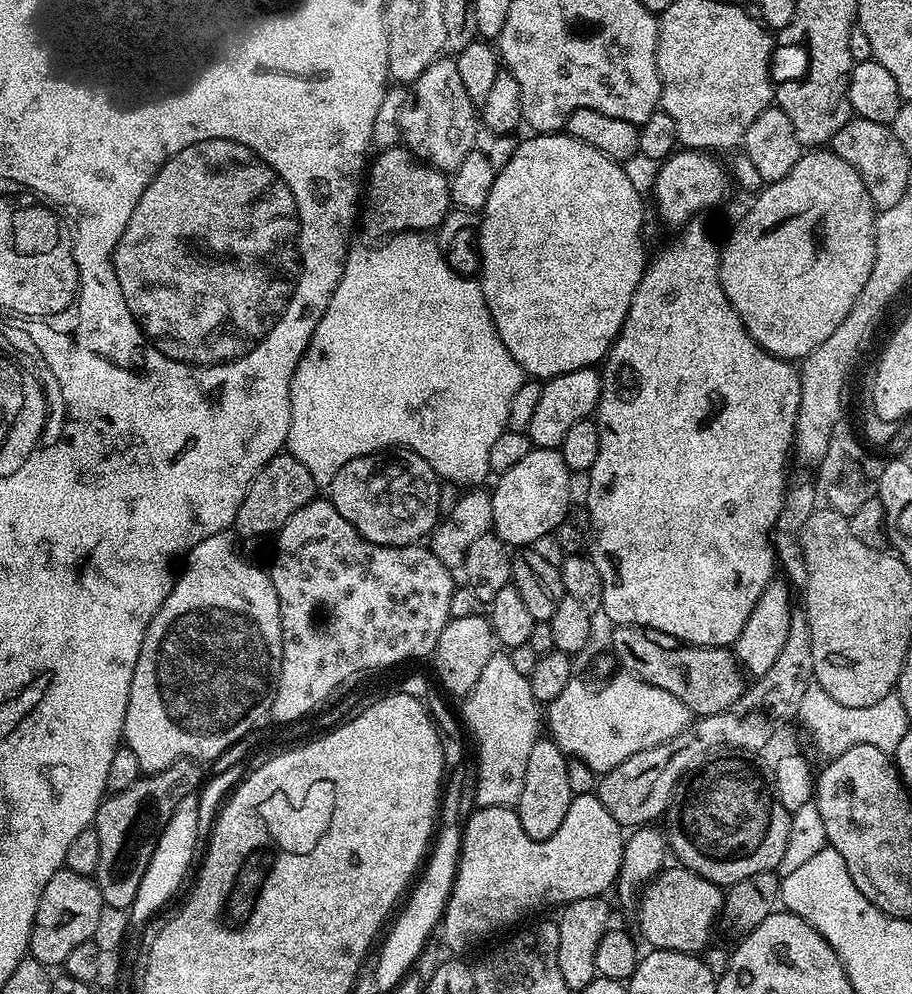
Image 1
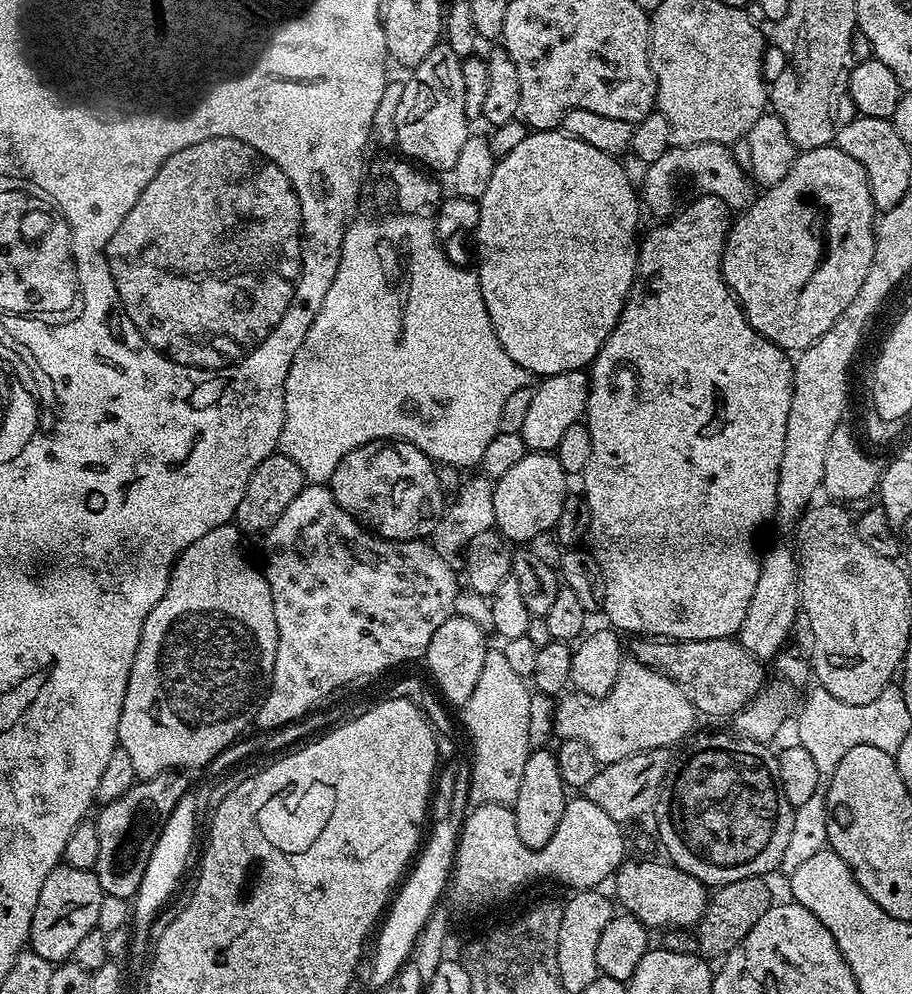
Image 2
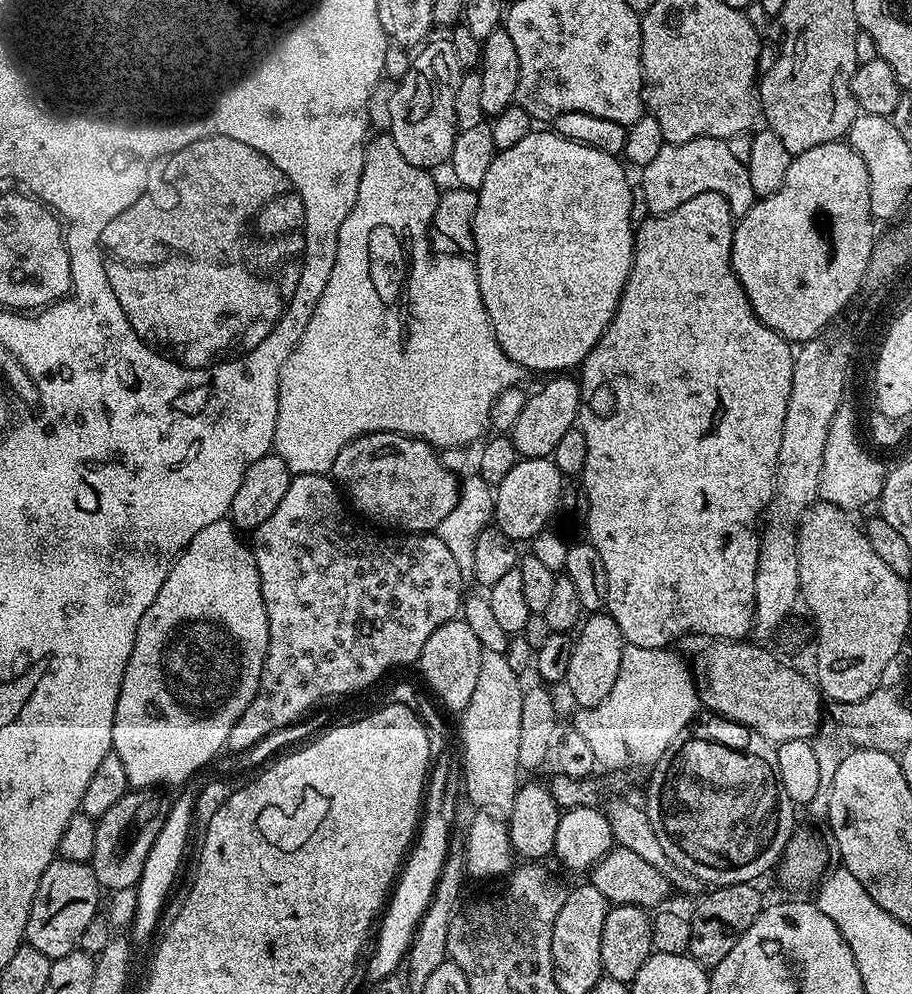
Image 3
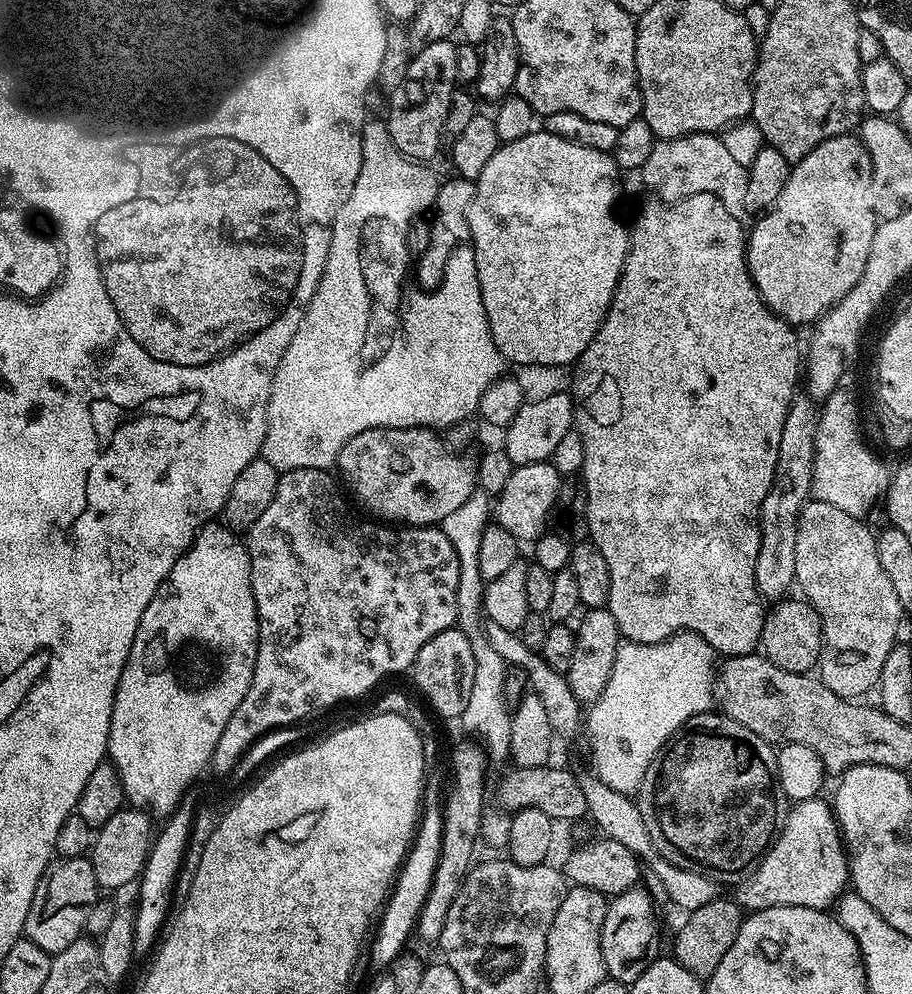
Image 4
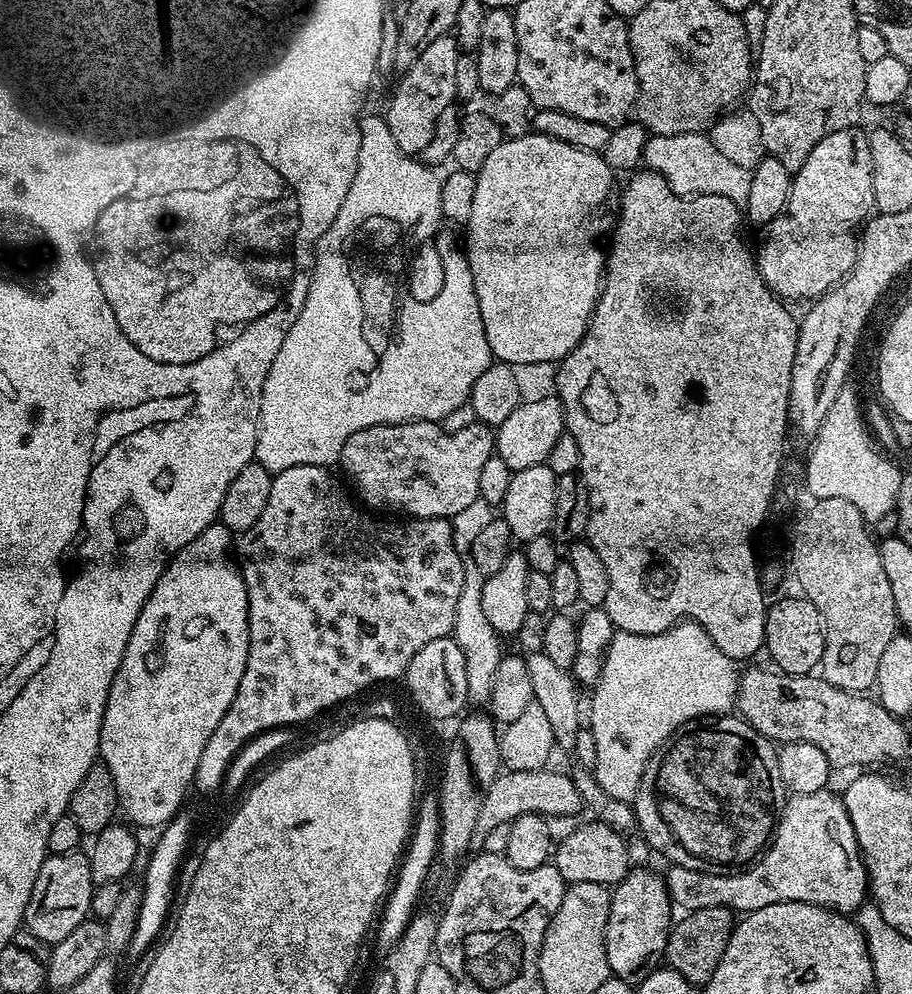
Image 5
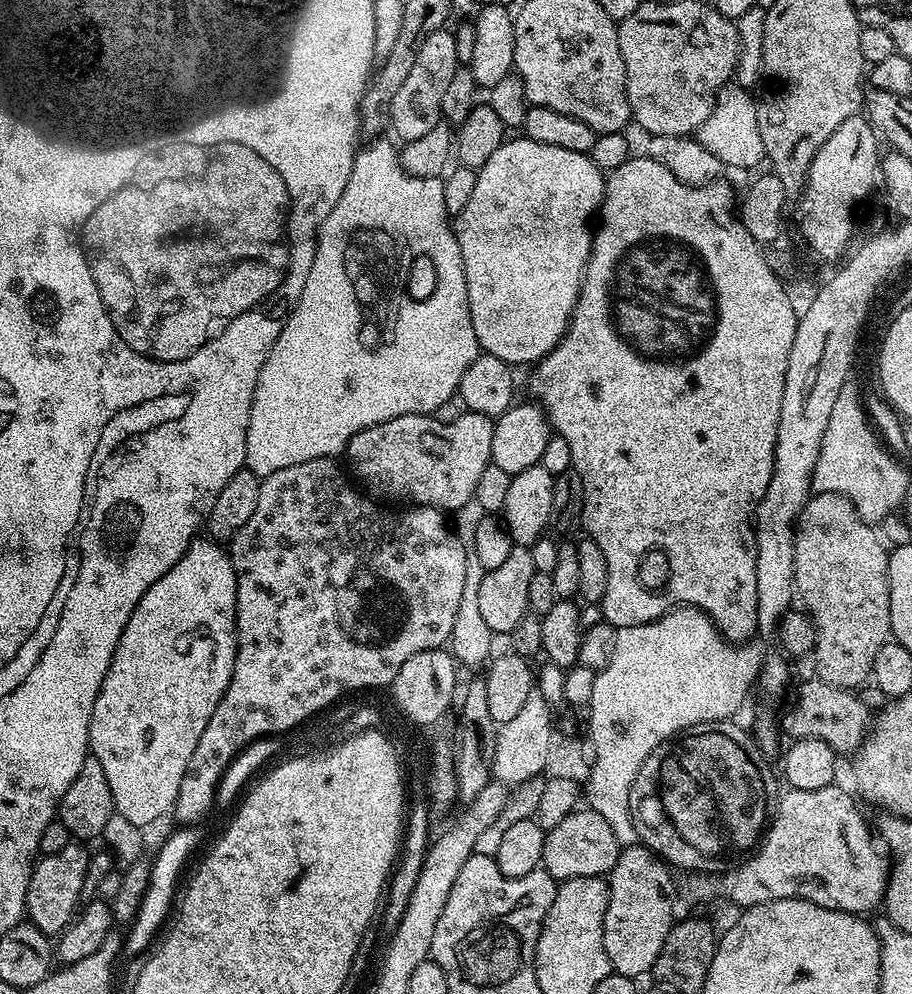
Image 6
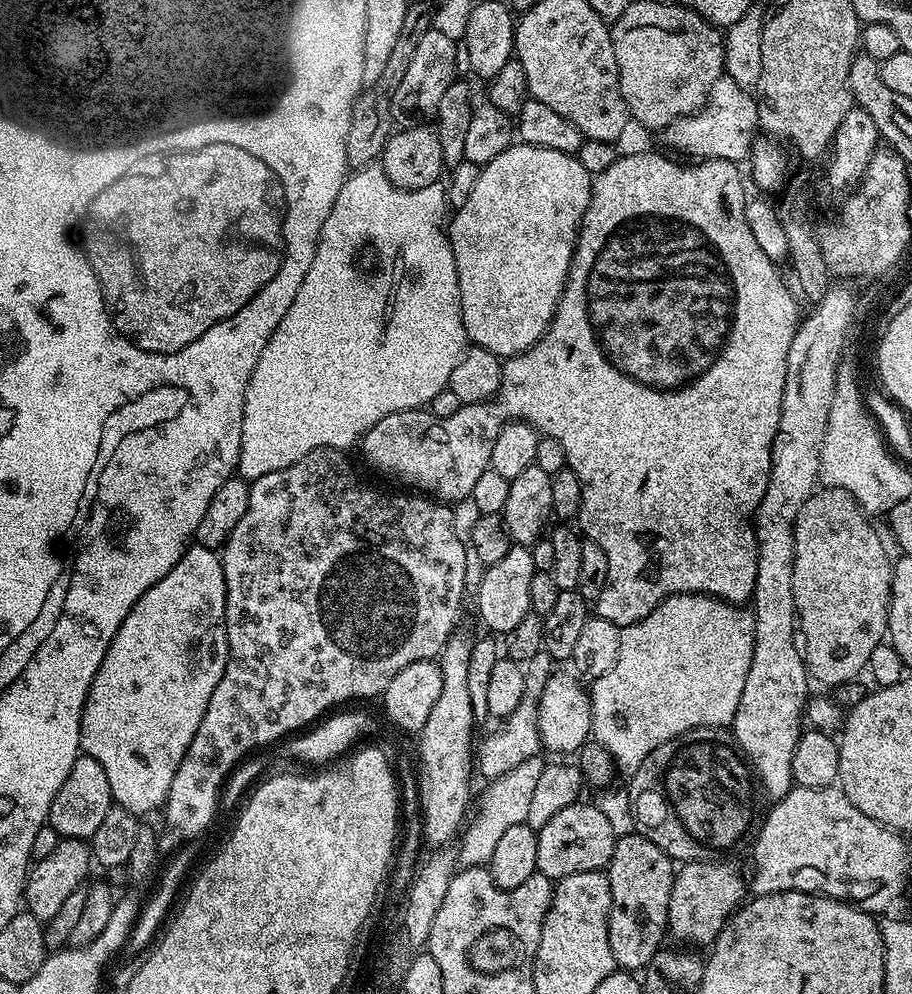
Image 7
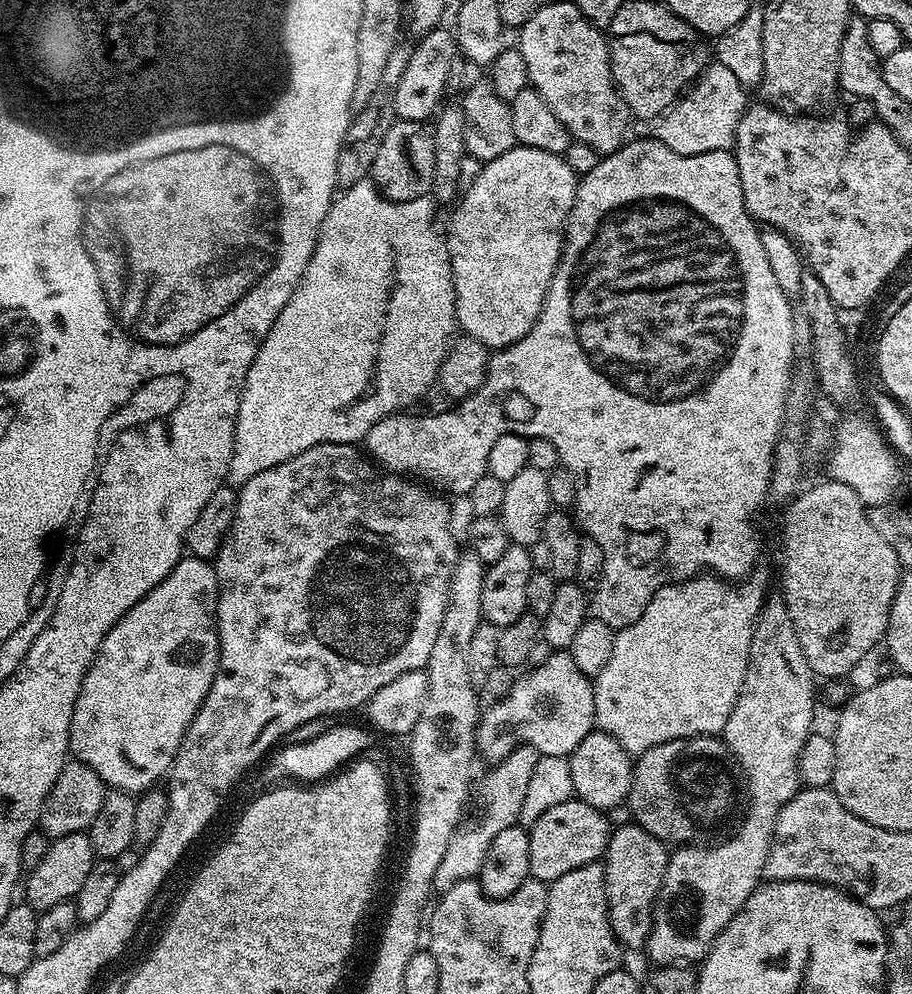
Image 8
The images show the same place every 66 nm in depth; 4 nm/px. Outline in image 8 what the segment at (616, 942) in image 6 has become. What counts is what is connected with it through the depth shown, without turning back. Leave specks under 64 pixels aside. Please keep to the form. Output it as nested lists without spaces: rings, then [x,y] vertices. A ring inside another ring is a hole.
[[[629,822],[611,829],[608,838],[608,849],[604,851],[602,863],[604,866],[604,889],[608,899],[608,921],[614,930],[617,940],[625,949],[643,949],[650,938],[652,929],[652,911],[658,898],[658,890],[662,886],[662,878],[666,874],[668,865],[669,849],[664,841],[654,838],[646,830],[642,830],[639,824]]]

